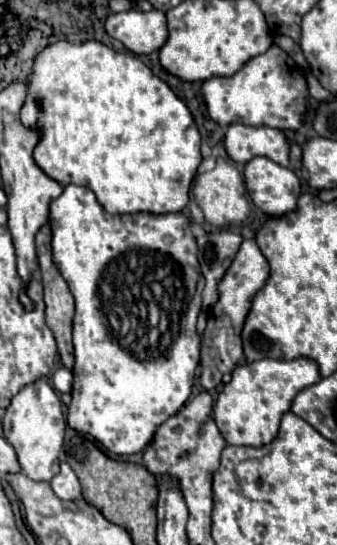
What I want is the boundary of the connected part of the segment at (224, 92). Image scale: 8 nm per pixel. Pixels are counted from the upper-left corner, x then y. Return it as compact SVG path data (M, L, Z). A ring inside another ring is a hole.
M272 45L266 53L250 59L232 77L212 77L202 85L210 117L220 125L268 125L282 131L296 131L308 111L308 85L302 69L292 63L288 53Z

